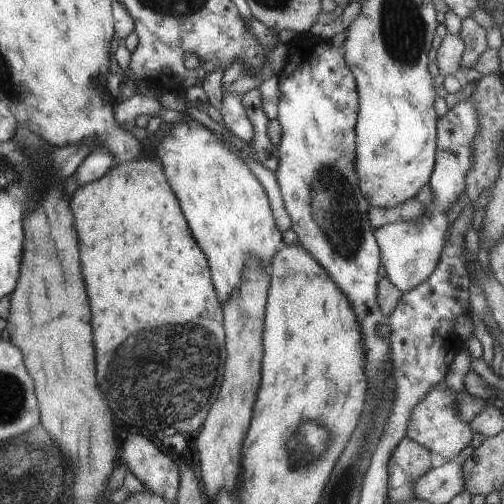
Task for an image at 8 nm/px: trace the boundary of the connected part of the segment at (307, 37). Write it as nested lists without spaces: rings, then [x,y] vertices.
[[[308,31],[299,32],[288,44],[288,60],[280,74],[280,102],[277,120],[282,126],[282,138],[277,146],[280,164],[275,177],[279,184],[288,216],[292,219],[292,230],[296,232],[301,245],[332,276],[332,280],[348,296],[366,338],[368,354],[368,388],[376,380],[386,380],[384,362],[391,358],[391,342],[376,336],[376,326],[384,324],[387,317],[378,308],[376,300],[377,284],[380,277],[381,256],[372,225],[367,216],[370,204],[360,194],[360,182],[356,176],[356,123],[360,110],[357,80],[352,69],[346,64],[342,46],[336,46],[320,36]]]

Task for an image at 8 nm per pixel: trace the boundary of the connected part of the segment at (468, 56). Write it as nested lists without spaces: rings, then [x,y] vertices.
[[[464,18],[460,36],[464,41],[464,52],[462,56],[461,66],[463,68],[472,69],[480,60],[480,56],[488,48],[487,30],[480,26],[474,18]]]

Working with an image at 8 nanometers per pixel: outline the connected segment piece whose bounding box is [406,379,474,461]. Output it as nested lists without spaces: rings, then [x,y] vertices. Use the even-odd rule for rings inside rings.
[[[444,379],[440,380],[430,392],[414,406],[408,422],[406,437],[415,440],[418,444],[425,446],[429,451],[437,452],[448,458],[459,457],[460,452],[470,445],[474,432],[468,422],[460,420],[458,414],[458,394],[446,386]]]

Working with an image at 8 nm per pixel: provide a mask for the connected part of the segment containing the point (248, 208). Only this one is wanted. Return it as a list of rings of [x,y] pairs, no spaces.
[[[186,116],[184,120],[172,124],[170,130],[165,132],[158,145],[157,153],[162,161],[168,182],[186,216],[191,233],[194,234],[194,240],[198,242],[198,246],[202,248],[202,252],[208,258],[212,272],[212,284],[216,288],[216,298],[222,305],[230,300],[234,290],[242,284],[242,272],[244,272],[248,260],[256,258],[260,262],[260,266],[266,268],[271,264],[272,257],[284,242],[283,232],[274,220],[270,200],[262,184],[250,171],[246,162],[231,152],[220,137],[203,124]]]

